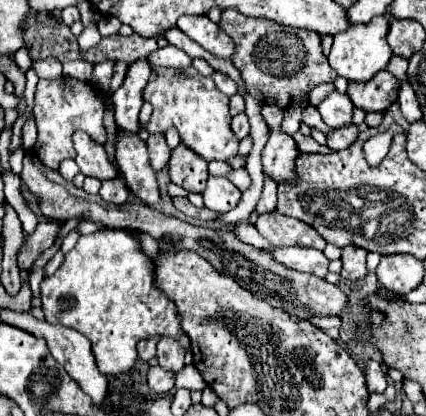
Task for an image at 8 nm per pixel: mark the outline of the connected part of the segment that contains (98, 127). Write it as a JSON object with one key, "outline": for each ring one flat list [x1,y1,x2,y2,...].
{"outline":[[71,77,39,79,35,89,37,143,33,145,33,151,39,157,39,161,45,167,57,171,63,159,75,159,76,151,72,141,75,131,85,131,95,143,105,145,107,133,103,127,103,111,105,111,105,105,89,83,83,83]]}

